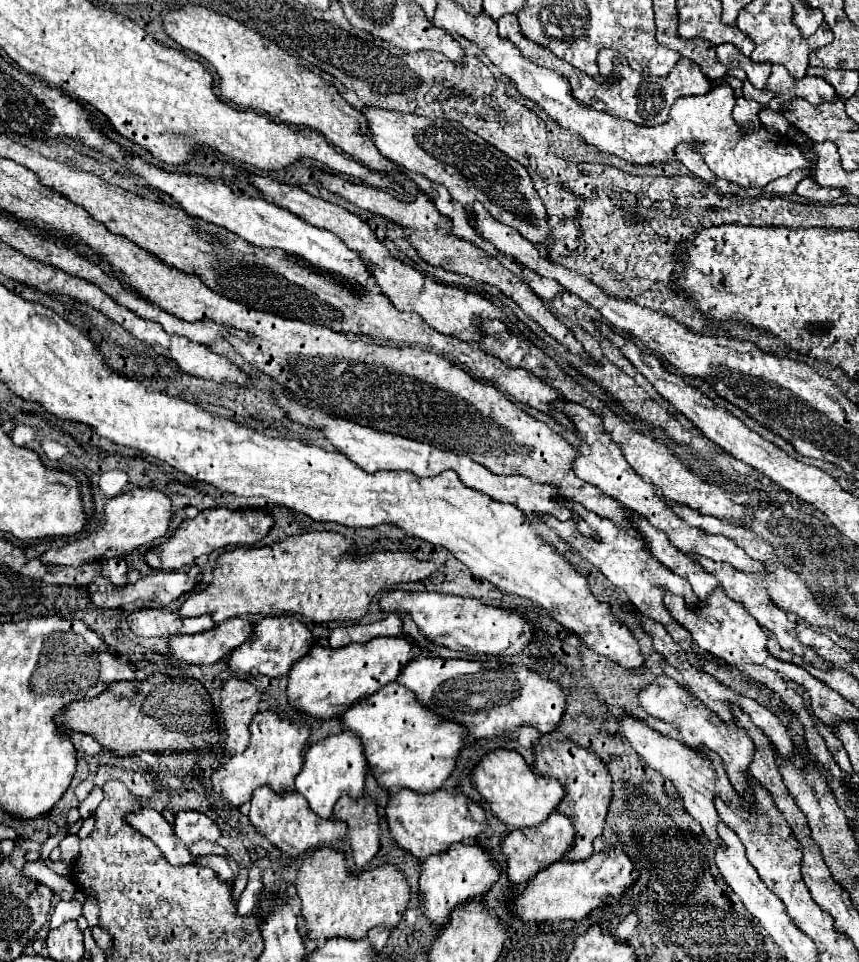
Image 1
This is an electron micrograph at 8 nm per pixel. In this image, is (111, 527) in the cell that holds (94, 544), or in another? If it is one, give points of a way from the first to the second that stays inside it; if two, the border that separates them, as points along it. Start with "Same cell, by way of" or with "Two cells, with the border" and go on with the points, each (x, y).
Same cell, by way of (105, 537)

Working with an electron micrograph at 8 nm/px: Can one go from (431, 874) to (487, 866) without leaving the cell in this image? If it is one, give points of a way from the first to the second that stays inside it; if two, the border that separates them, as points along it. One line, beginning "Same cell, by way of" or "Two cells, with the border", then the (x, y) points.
Same cell, by way of (446, 864)

